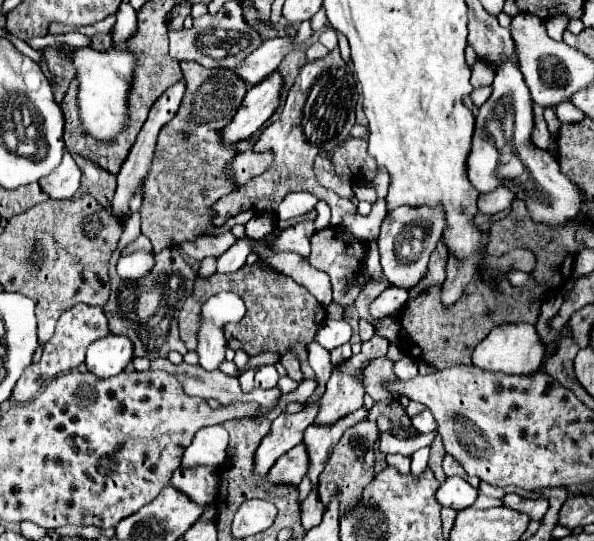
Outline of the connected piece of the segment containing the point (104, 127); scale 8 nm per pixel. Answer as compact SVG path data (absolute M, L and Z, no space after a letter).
M66 43L58 45L58 53L76 67L78 79L78 113L84 133L90 133L96 141L114 141L122 129L128 127L128 97L132 91L132 77L136 69L136 53L132 51L96 51L90 47L72 47Z

